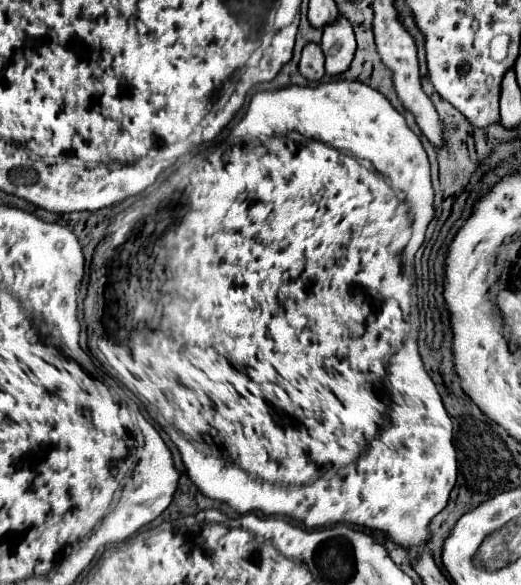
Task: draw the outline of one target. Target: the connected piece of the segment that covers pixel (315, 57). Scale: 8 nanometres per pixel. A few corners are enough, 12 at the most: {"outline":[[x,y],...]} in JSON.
{"outline":[[309,43],[303,49],[299,71],[309,81],[325,75],[321,47]]}

